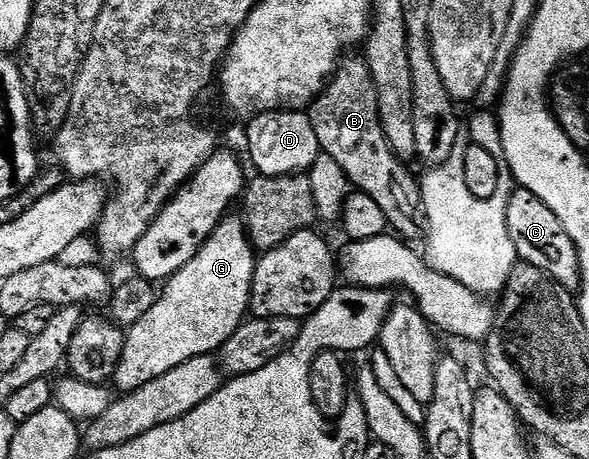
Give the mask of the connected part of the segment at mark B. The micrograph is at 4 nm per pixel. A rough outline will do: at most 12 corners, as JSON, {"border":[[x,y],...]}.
{"border":[[347,56],[311,103],[319,149],[385,212],[425,234],[423,194],[379,124],[366,61]]}

